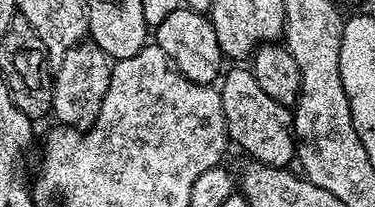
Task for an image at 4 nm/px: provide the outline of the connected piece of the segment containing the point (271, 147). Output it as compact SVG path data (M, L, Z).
M233 65L219 79L219 90L223 101L225 129L230 140L233 139L246 151L252 162L268 167L288 168L297 154L297 141L293 138L293 112L279 105L272 97L267 97L259 89L252 70L245 65Z

